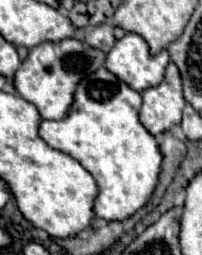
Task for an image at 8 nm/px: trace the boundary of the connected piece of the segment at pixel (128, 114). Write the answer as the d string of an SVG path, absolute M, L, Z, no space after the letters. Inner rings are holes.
M101 66L101 70L89 74L83 78L73 94L73 104L67 112L67 116L59 122L55 120L41 120L39 124L39 136L55 150L61 150L75 158L97 182L97 198L93 200L93 212L97 218L103 220L125 220L131 214L135 214L141 206L149 202L149 196L157 184L159 168L161 168L161 152L155 142L155 138L143 128L139 122L139 108L141 108L141 94L131 90L125 82L121 82L117 76L113 76L107 68Z

